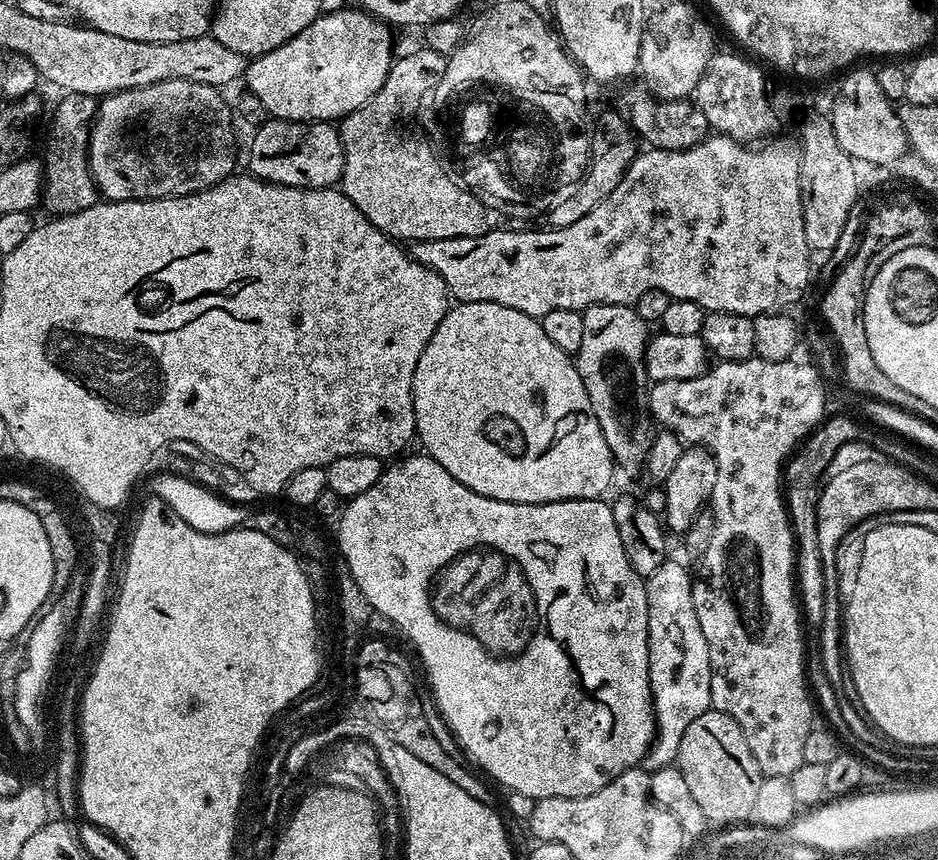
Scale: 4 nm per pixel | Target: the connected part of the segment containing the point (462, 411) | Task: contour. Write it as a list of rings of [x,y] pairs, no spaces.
[[[485,300],[469,304],[460,302],[449,307],[442,322],[438,322],[438,330],[434,330],[430,342],[426,342],[422,358],[418,358],[418,366],[412,379],[412,401],[416,415],[418,444],[420,440],[421,446],[424,447],[421,449],[434,462],[438,462],[438,466],[442,466],[446,474],[458,478],[462,486],[474,490],[474,494],[515,504],[549,504],[563,500],[599,500],[612,484],[614,457],[610,446],[606,446],[606,438],[602,434],[602,426],[598,426],[598,418],[594,418],[594,406],[590,406],[590,394],[586,394],[586,386],[582,386],[576,361],[569,353],[554,346],[550,338],[546,338],[546,330],[542,330],[537,317],[527,316],[510,306]]]

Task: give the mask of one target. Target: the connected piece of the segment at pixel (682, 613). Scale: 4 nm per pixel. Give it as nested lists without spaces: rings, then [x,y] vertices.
[[[675,558],[665,560],[654,574],[646,577],[646,606],[648,607],[648,669],[650,670],[650,686],[652,687],[652,704],[656,708],[656,738],[642,764],[645,769],[655,770],[667,768],[679,757],[682,734],[686,734],[690,722],[712,708],[710,698],[710,650],[706,646],[706,638],[702,635],[702,626],[698,622],[698,614],[694,614],[694,594],[691,576]]]

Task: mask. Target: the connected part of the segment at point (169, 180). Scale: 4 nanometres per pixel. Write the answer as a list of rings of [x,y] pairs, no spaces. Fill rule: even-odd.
[[[174,78],[173,80],[154,82],[150,86],[138,86],[134,90],[115,92],[103,97],[99,101],[100,109],[97,110],[96,116],[94,112],[94,119],[91,121],[88,133],[88,172],[92,175],[95,191],[104,200],[157,200],[158,198],[170,198],[171,196],[189,196],[195,192],[212,188],[218,182],[227,180],[229,176],[237,171],[236,132],[232,129],[233,109],[230,104],[230,109],[228,109],[228,104],[224,101],[224,95],[225,93],[221,89],[209,84]]]

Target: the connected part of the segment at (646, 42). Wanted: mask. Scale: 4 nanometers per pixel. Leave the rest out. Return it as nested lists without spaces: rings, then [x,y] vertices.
[[[672,2],[647,17],[643,40],[640,43],[639,71],[644,76],[645,87],[648,88],[655,99],[661,101],[691,97],[715,55],[714,36],[709,26],[702,20],[692,5],[686,2]]]

